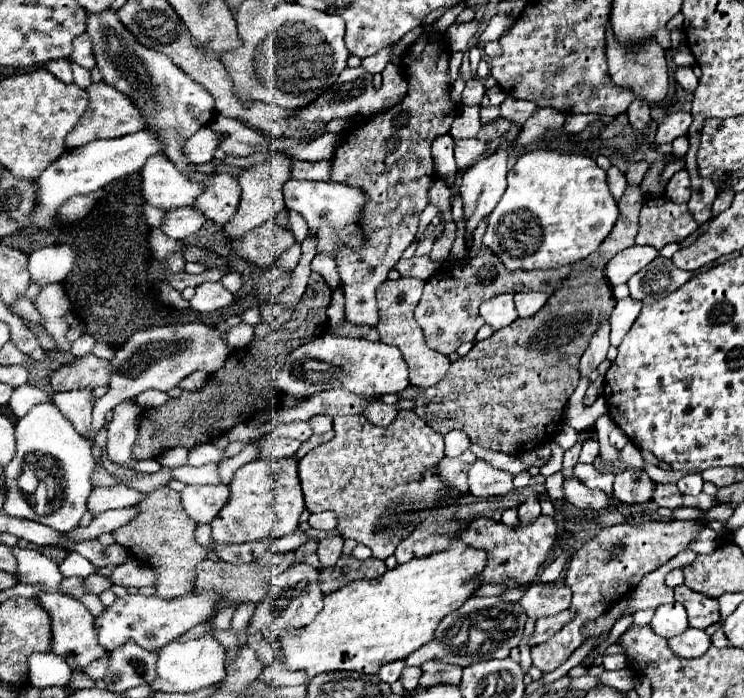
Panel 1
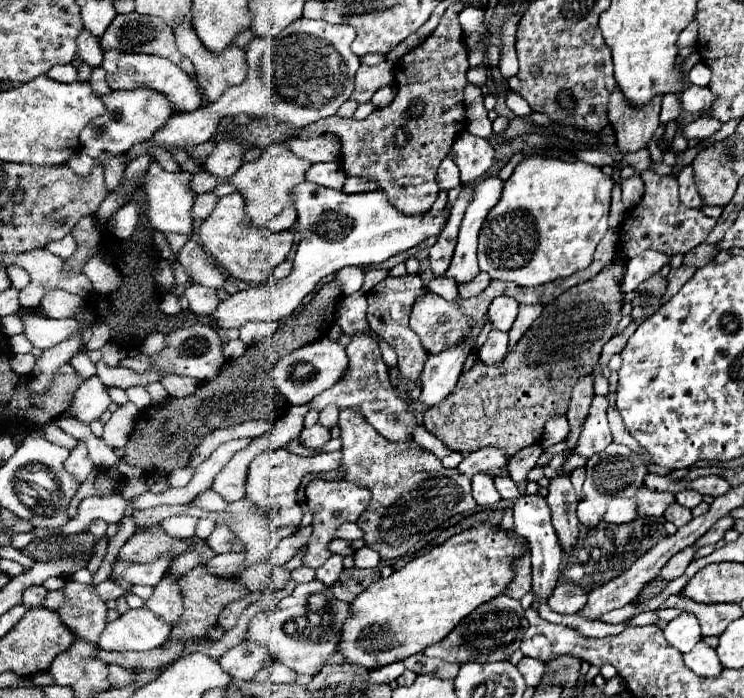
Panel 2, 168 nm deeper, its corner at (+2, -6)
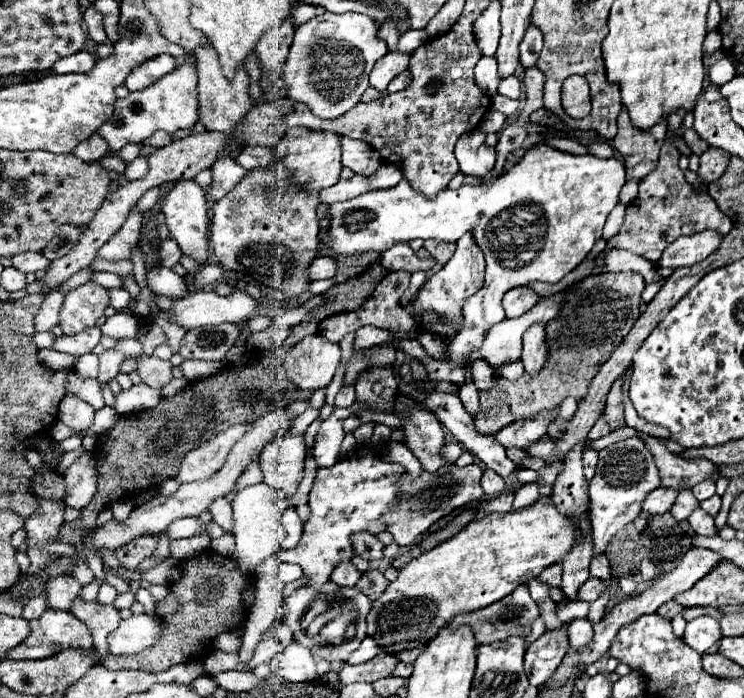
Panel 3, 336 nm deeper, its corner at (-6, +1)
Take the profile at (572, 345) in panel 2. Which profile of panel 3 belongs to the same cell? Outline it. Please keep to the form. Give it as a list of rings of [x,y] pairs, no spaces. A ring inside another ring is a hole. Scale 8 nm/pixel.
[[[631,271],[589,275],[579,281],[579,285],[573,285],[573,289],[567,291],[567,305],[561,315],[547,325],[547,343],[551,347],[547,365],[535,377],[523,375],[517,381],[497,377],[493,389],[481,393],[481,407],[487,409],[475,417],[477,431],[483,435],[495,435],[505,425],[533,417],[551,405],[559,405],[569,395],[581,399],[601,363],[611,357],[613,349],[617,349],[625,333],[633,327],[633,321],[637,321],[643,289],[645,279]]]

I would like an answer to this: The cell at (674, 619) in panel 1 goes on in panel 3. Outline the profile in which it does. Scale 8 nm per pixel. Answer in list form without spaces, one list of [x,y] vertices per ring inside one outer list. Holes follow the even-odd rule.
[[[703,615],[703,617],[697,617],[693,621],[687,623],[687,629],[685,629],[685,643],[689,647],[693,647],[695,651],[699,653],[705,653],[709,647],[713,647],[719,639],[721,639],[721,627],[719,627],[719,621],[709,617],[709,615]]]

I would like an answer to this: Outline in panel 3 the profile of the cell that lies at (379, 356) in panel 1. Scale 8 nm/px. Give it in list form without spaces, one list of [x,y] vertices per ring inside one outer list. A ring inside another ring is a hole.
[[[317,333],[303,337],[297,345],[287,349],[283,365],[287,377],[299,389],[321,389],[331,383],[331,377],[341,365],[341,349]]]

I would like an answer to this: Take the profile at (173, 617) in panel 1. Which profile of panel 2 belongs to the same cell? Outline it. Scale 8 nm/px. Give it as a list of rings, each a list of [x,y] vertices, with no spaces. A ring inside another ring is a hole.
[[[135,608],[109,622],[101,634],[101,650],[151,650],[165,644],[171,638],[173,626],[159,618],[149,608]]]

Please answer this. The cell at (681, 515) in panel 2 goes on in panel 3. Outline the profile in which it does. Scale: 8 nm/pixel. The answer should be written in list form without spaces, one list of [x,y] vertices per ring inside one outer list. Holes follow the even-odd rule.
[[[695,509],[691,515],[689,515],[689,525],[695,529],[697,535],[707,535],[707,537],[715,537],[719,531],[715,527],[715,521],[709,513],[705,513],[703,509]]]

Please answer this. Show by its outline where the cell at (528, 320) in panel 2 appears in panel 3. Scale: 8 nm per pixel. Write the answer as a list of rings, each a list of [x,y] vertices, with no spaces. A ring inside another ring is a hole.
[[[539,323],[531,325],[523,337],[523,359],[521,361],[525,365],[525,373],[537,375],[543,369],[547,355],[549,355],[549,347],[545,341],[543,325],[539,325]]]

